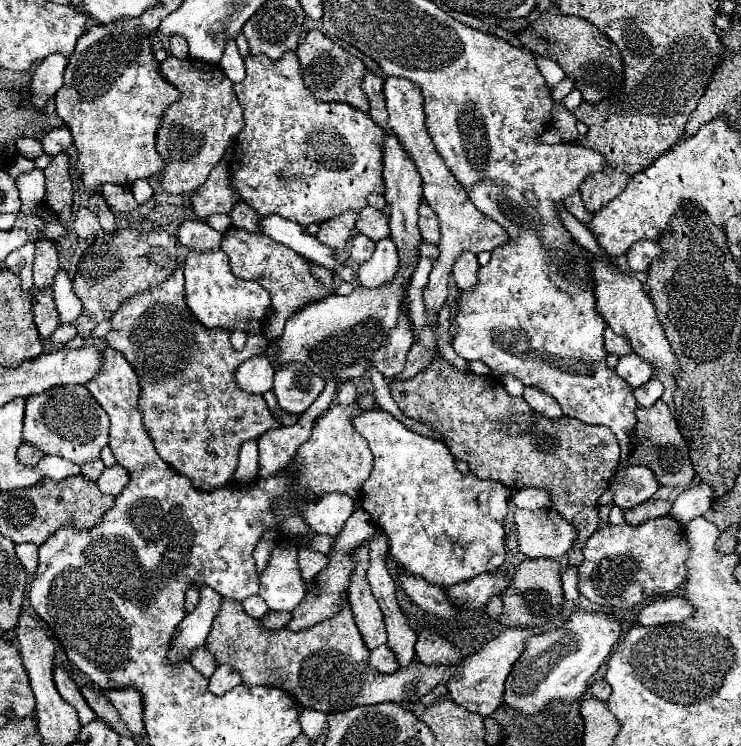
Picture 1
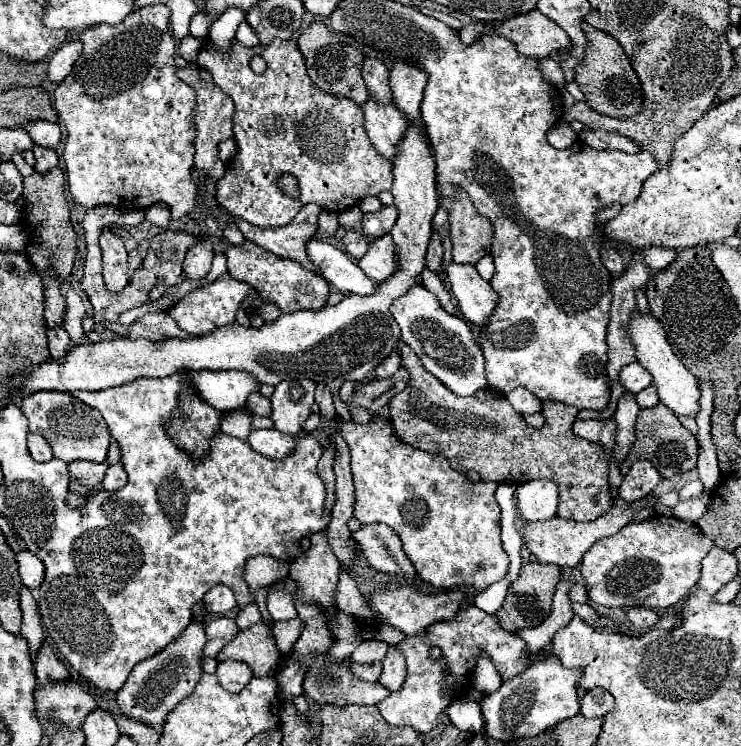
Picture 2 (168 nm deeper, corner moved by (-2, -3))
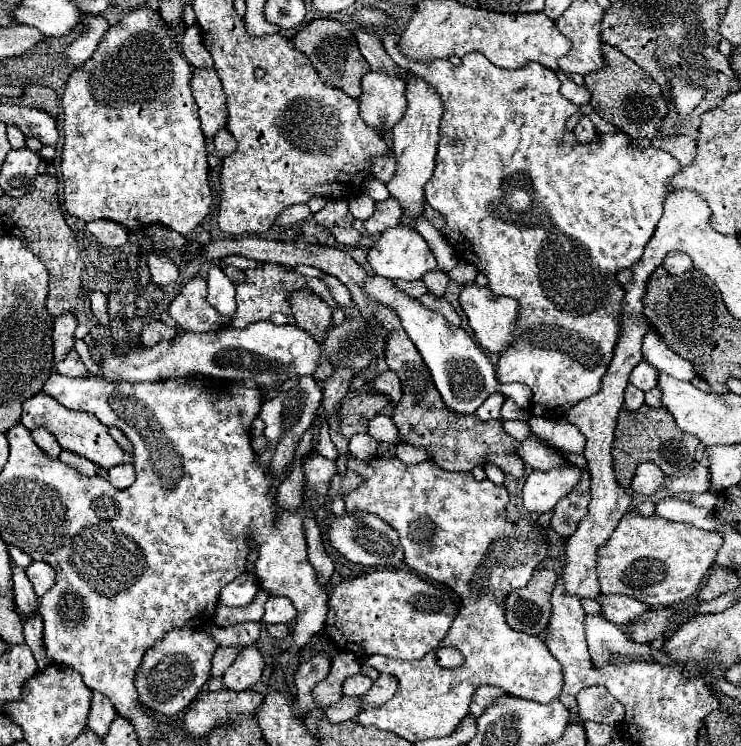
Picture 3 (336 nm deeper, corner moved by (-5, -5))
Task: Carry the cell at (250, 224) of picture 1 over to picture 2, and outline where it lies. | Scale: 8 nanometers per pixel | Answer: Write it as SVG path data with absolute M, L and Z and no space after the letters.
M304 205L300 209L300 213L288 223L288 225L280 225L280 227L252 227L250 223L242 223L242 219L236 219L238 229L242 231L242 235L248 241L254 241L256 245L276 253L278 257L288 257L294 259L298 263L302 263L306 269L316 271L316 267L310 263L306 251L304 251L304 243L308 239L314 237L316 233L316 219L318 213L322 211L322 207L318 205Z

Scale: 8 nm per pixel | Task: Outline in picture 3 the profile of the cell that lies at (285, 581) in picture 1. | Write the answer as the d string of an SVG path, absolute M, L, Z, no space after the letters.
M269 597L265 603L265 615L263 621L269 623L287 623L291 625L295 621L295 607L287 597Z

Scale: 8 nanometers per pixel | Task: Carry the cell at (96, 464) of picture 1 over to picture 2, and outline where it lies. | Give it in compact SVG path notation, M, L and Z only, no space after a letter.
M74 461L68 467L70 467L72 477L82 487L86 487L88 491L94 491L94 487L98 483L102 483L102 479L106 475L106 469L108 469L106 463L94 463L94 461Z

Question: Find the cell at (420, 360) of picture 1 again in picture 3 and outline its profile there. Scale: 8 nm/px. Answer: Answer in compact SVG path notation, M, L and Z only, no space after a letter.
M359 393L343 399L339 409L339 425L343 437L351 439L355 433L367 433L367 423L381 409L389 405L389 399L381 393Z

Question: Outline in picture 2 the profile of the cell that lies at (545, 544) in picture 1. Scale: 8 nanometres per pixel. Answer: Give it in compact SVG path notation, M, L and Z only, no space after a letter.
M614 505L606 515L594 519L594 521L566 521L558 515L546 519L546 521L528 521L524 527L524 545L526 549L538 557L540 563L552 563L558 567L576 567L582 559L582 555L602 537L610 537L614 533L618 533L636 513L636 509L628 509L628 507L620 507Z

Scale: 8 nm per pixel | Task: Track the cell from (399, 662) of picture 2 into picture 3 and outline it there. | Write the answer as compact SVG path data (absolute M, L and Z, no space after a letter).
M379 675L371 689L361 697L361 709L373 709L383 705L397 691L397 679L391 675Z

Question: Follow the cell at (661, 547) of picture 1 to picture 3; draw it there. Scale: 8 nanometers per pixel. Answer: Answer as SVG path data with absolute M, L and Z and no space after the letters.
M635 509L623 515L613 535L597 549L601 593L625 593L649 607L673 607L693 595L721 547L721 535L675 523L659 515L643 517Z

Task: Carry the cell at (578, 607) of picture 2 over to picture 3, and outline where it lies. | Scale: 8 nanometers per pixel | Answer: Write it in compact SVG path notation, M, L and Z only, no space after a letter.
M587 615L585 617L585 633L587 645L595 667L605 667L611 661L623 659L641 659L651 655L649 645L633 643L621 627L607 621L601 615Z

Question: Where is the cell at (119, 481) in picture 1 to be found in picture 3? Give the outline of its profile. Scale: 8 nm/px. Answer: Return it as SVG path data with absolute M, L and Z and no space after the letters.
M117 465L109 469L109 483L117 489L127 489L135 481L133 465Z

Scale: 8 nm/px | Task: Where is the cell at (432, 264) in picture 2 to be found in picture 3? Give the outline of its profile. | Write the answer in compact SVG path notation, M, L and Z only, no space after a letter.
M443 271L427 273L427 275L423 277L423 285L425 285L425 287L427 287L427 291L429 291L429 293L433 293L435 297L443 297L447 283L449 283L449 277L447 277Z

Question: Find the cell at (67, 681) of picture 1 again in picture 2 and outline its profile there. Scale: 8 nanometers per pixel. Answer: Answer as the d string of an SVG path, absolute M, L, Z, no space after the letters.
M44 641L38 659L36 659L36 677L40 679L42 685L48 683L68 683L70 681L70 673L64 667L64 663L54 655L52 647L48 641Z

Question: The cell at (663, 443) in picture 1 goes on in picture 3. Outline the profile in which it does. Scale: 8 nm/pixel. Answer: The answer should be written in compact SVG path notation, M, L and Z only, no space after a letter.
M641 405L641 409L637 409L637 411L621 409L617 427L615 427L615 441L611 447L617 481L621 487L629 487L637 465L643 461L655 463L665 475L685 471L695 461L697 445L699 445L699 439L683 433L675 425L675 419L671 417L671 413L667 413L665 407L653 409L649 405Z

